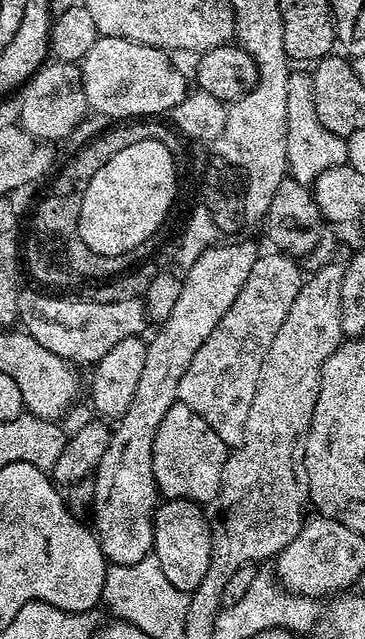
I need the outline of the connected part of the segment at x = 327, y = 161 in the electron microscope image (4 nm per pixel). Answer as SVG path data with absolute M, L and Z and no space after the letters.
M304 69L296 70L289 74L286 85L286 157L288 175L308 185L322 173L326 173L326 169L347 164L348 145L341 136L330 133L330 129L326 129L326 125L318 121L318 112L314 109L311 74Z

